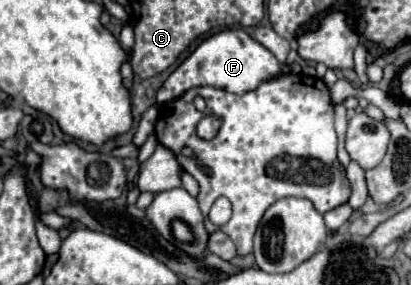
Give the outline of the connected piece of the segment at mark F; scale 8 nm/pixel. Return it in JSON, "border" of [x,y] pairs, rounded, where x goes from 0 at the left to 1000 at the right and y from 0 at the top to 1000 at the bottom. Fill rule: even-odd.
{"border":[[[547,102],[513,130],[504,130],[392,298],[380,330],[380,361],[394,368],[440,340],[455,312],[484,298],[513,298],[528,312],[547,312],[557,326],[586,333],[611,312],[625,312],[630,291],[674,270],[684,249],[679,214],[659,200],[659,179],[640,172],[601,109],[591,102]]]}

